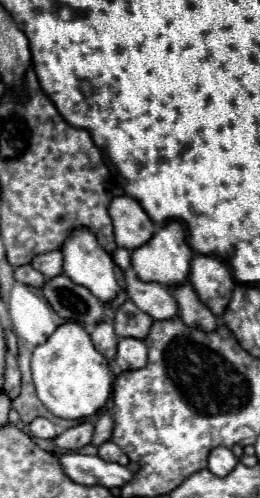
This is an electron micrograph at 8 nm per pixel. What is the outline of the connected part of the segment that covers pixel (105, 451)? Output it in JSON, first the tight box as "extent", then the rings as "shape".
{"extent":[98,442,128,466],"shape":[[[104,442],[100,448],[98,448],[98,456],[106,462],[116,462],[116,464],[122,464],[122,466],[128,466],[128,456],[114,444],[114,442]]]}

